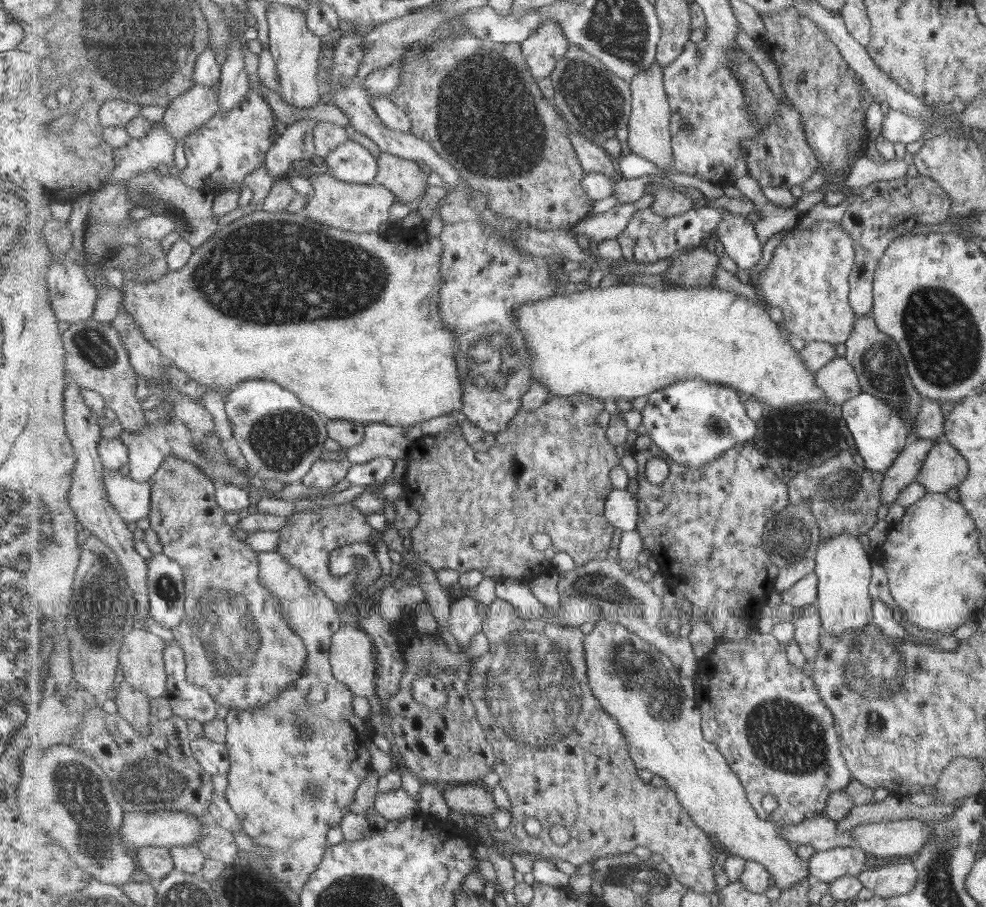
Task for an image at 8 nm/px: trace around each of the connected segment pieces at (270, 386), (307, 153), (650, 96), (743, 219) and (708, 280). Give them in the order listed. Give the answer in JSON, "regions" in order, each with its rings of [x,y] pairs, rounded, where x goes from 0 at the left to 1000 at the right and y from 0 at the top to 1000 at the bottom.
{"regions":[[[[253,418],[242,422],[228,443],[228,454],[234,465],[235,481],[241,488],[245,503],[249,506],[251,516],[257,520],[261,531],[267,528],[279,528],[289,534],[305,533],[307,526],[325,506],[326,498],[330,497],[330,487],[335,482],[334,462],[309,447],[300,433],[275,419]]],[[[310,130],[285,142],[284,151],[280,154],[280,158],[277,158],[270,172],[270,179],[268,180],[270,181],[270,185],[267,187],[268,192],[270,193],[271,190],[275,189],[275,193],[281,196],[281,198],[284,198],[291,192],[294,192],[296,185],[301,180],[317,178],[320,173],[318,142],[322,137],[324,137],[323,133]]],[[[668,68],[662,69],[639,89],[639,96],[641,97],[641,127],[636,137],[635,151],[638,166],[664,179],[672,187],[685,187],[683,153],[680,144],[682,120],[677,111],[677,101],[674,99],[673,74]]],[[[736,234],[725,255],[735,279],[749,295],[757,299],[764,295],[774,282],[774,269],[768,262],[764,247],[760,238]]],[[[702,273],[682,283],[675,309],[698,316],[720,314],[725,309],[725,294],[729,294],[728,292],[729,284],[724,278],[715,273]]]]}

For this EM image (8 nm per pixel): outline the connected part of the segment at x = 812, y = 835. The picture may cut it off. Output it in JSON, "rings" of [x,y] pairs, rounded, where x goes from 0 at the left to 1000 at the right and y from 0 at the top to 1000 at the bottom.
{"rings":[[[834,899],[813,908],[791,908],[795,924],[807,934],[811,931],[820,931],[828,938],[838,938],[851,934],[866,934],[870,931],[861,916],[851,917],[849,905]]]}

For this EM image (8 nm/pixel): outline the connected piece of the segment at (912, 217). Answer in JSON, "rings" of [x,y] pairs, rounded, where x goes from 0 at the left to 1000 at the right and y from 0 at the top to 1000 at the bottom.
{"rings":[[[916,193],[906,198],[886,198],[879,205],[872,206],[871,216],[885,218],[867,218],[856,233],[852,247],[867,265],[867,294],[862,303],[861,331],[869,348],[883,345],[885,340],[885,300],[889,288],[898,273],[913,259],[934,247],[953,247],[963,241],[963,224],[960,212],[950,205],[940,194]]]}

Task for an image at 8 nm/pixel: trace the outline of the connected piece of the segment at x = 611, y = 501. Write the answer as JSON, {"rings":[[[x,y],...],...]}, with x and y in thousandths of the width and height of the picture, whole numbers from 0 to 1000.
{"rings":[[[623,540],[615,553],[614,569],[622,581],[631,585],[647,583],[649,567],[647,552],[637,540]]]}

